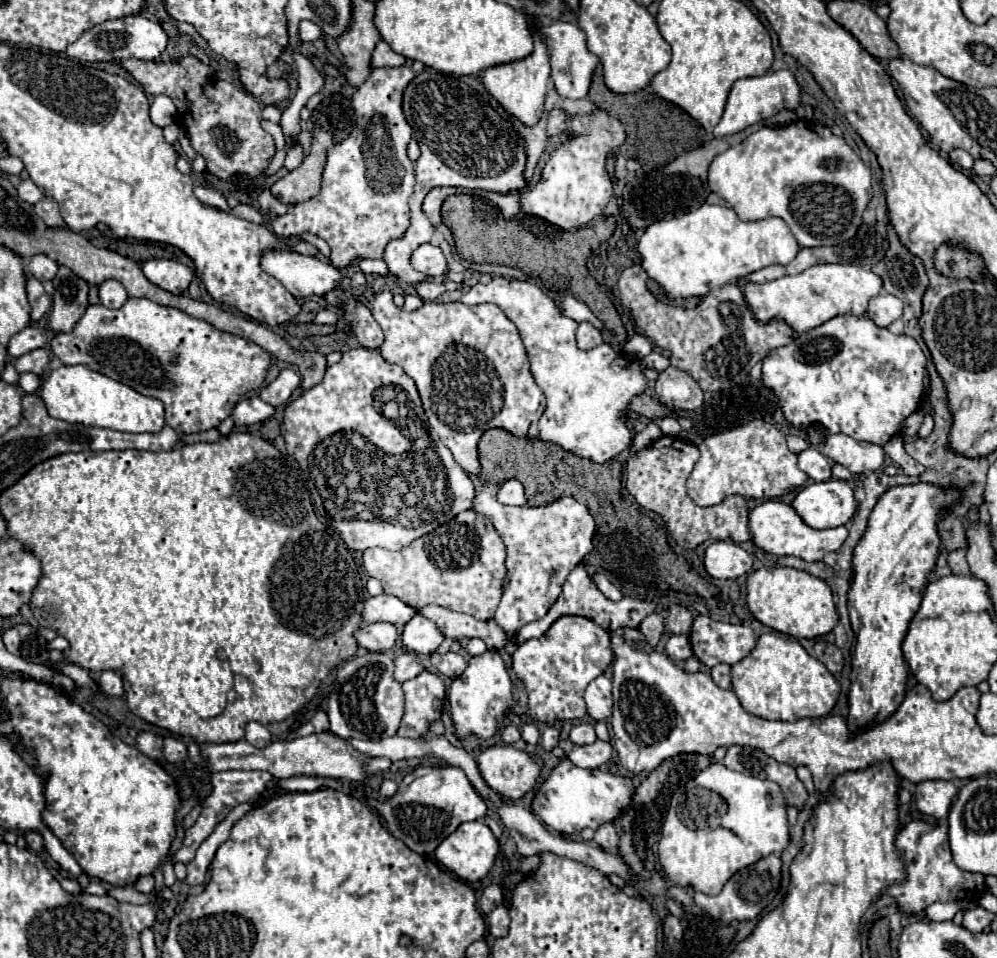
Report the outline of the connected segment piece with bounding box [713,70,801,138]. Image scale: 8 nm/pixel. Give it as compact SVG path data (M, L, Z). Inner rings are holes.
M789 70L767 72L757 78L741 78L731 86L723 118L713 128L713 136L721 138L727 134L735 134L735 132L741 132L747 126L757 124L781 110L795 110L799 106L799 94L801 94L801 88Z

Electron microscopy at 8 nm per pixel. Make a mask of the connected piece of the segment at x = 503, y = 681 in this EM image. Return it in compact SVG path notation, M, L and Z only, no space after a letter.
M487 650L479 656L469 658L465 672L451 684L449 706L455 734L459 738L465 738L469 734L475 734L479 738L493 738L501 730L505 722L503 714L513 706L513 684L499 650Z

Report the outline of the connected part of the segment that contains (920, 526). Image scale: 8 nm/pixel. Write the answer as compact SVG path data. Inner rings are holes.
M909 484L889 488L873 508L869 516L869 526L865 536L859 540L853 556L853 584L849 590L849 616L855 632L855 644L851 648L853 672L851 672L851 690L849 690L849 728L857 730L871 726L875 722L887 720L903 702L907 664L901 654L901 642L909 630L909 624L919 610L923 590L927 586L927 576L935 568L937 556L941 552L941 538L937 534L939 512L957 502L953 490L945 492L931 484Z

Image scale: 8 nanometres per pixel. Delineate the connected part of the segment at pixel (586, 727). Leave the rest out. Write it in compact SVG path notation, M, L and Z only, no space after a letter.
M577 724L571 732L569 732L569 740L575 744L575 746L583 746L583 744L593 744L597 740L595 736L595 730L591 724Z

